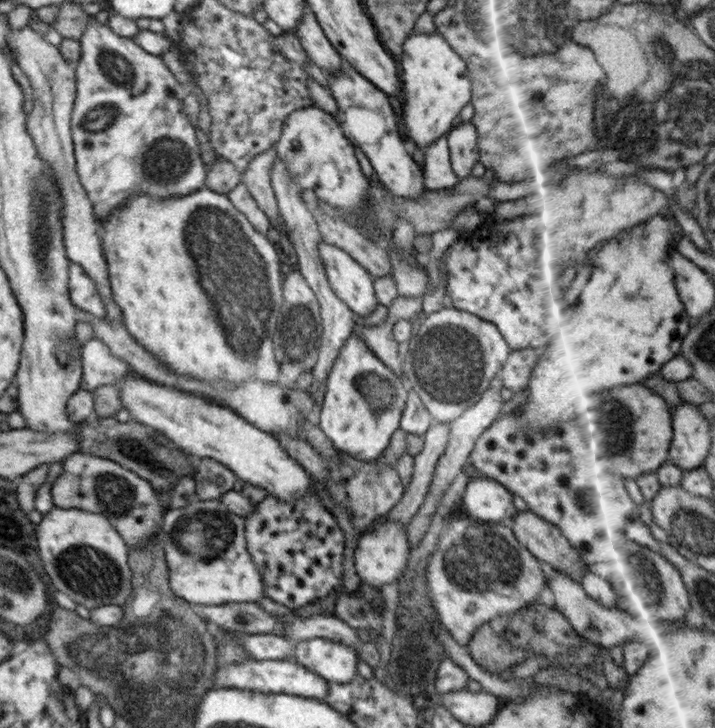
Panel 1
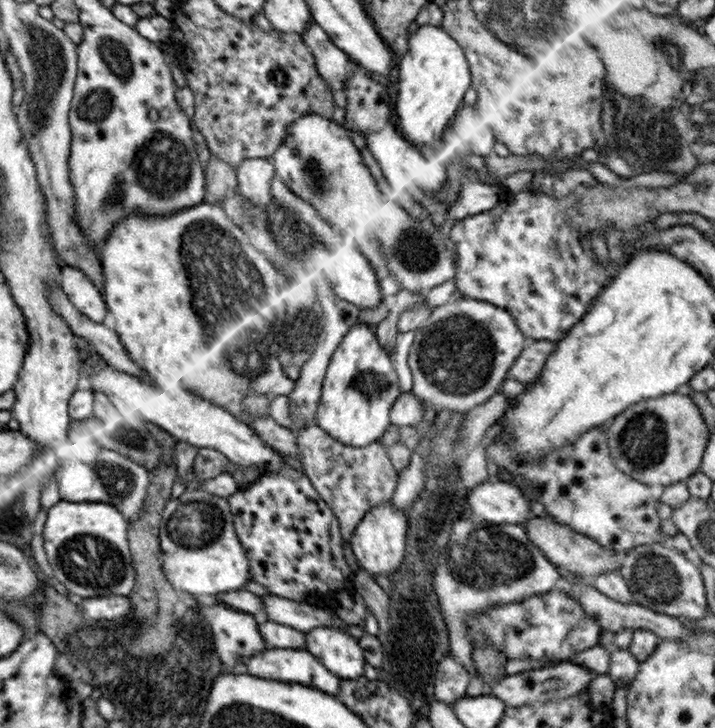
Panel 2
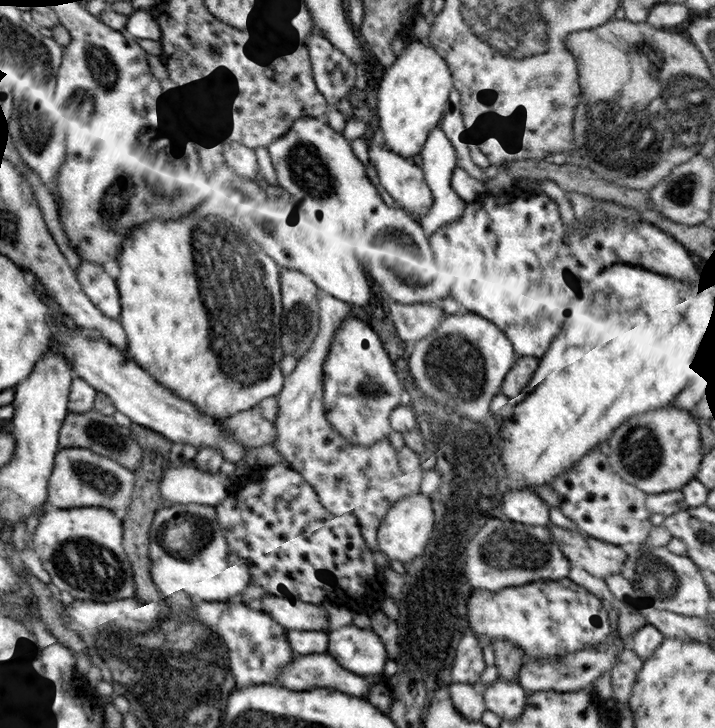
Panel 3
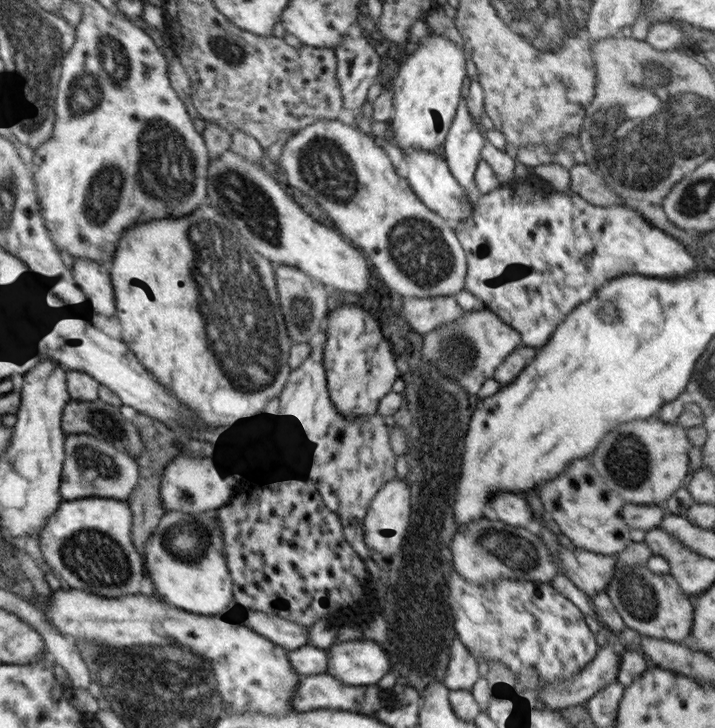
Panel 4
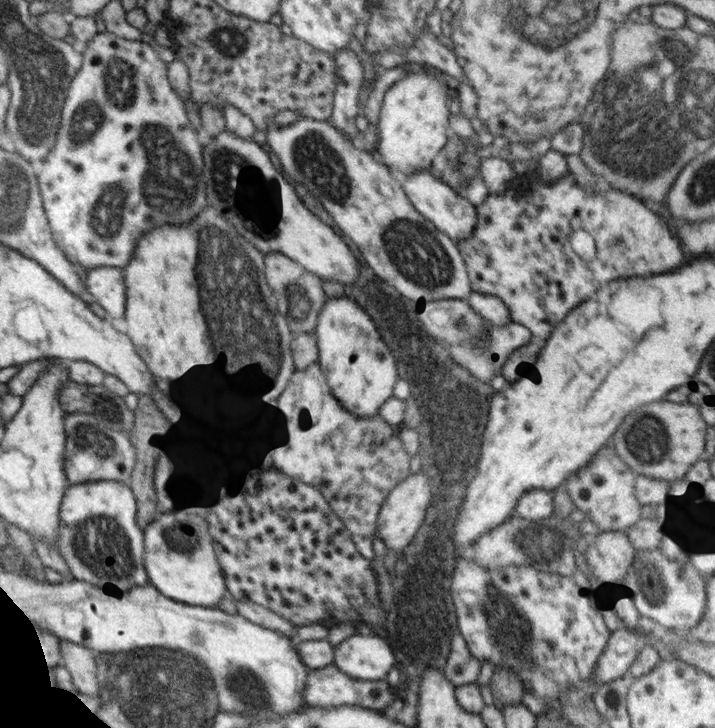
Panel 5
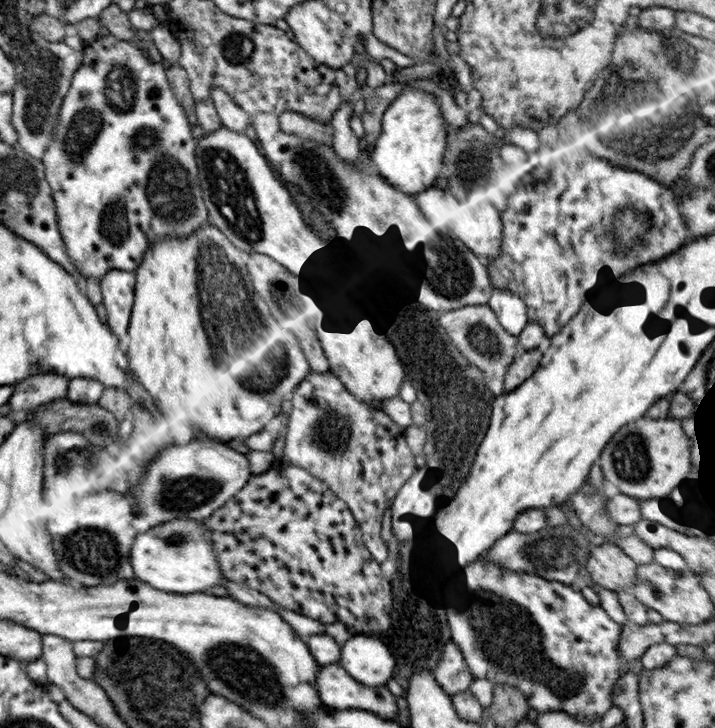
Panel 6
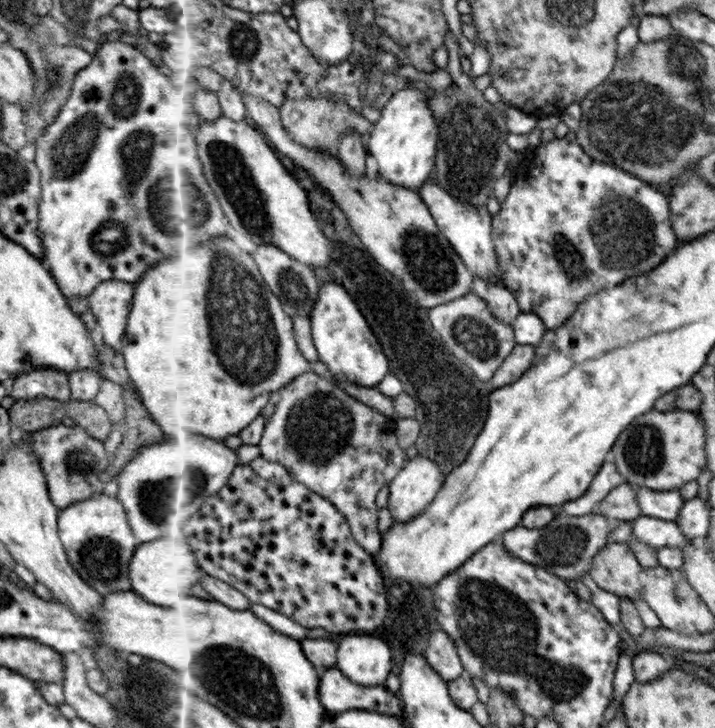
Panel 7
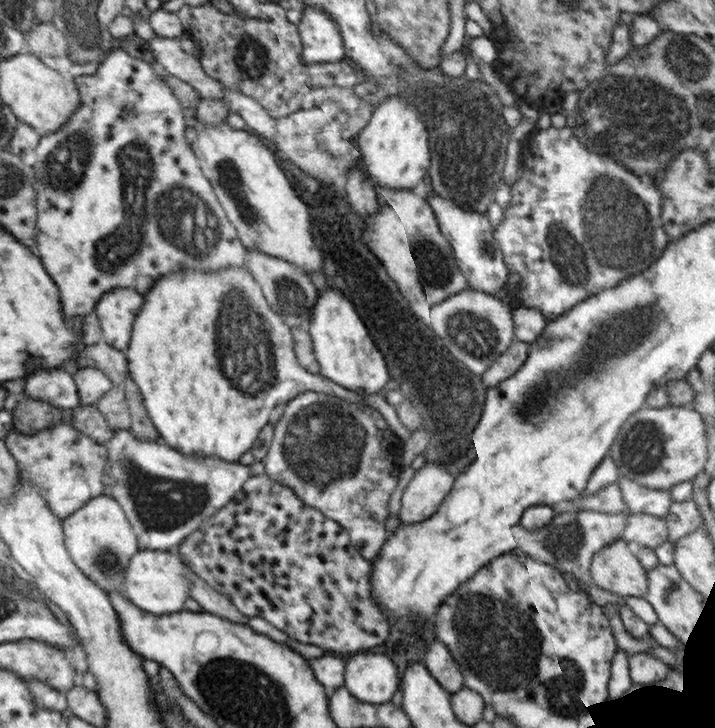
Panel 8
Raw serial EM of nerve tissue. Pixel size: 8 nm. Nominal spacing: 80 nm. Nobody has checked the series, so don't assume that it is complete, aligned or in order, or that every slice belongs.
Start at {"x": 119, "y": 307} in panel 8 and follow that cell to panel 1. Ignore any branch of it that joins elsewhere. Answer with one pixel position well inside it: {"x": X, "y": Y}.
{"x": 83, "y": 294}

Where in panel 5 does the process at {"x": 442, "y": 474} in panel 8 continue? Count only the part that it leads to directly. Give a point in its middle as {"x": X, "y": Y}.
{"x": 405, "y": 509}

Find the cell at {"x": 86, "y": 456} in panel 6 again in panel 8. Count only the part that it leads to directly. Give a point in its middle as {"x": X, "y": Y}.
{"x": 69, "y": 468}

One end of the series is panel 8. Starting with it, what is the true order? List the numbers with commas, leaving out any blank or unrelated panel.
8, 7, 6, 5, 4, 3, 2, 1

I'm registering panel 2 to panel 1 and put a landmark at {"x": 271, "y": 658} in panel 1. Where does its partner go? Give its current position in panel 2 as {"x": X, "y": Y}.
{"x": 275, "y": 643}

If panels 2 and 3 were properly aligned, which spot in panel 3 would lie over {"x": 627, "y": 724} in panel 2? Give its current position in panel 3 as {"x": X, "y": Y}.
{"x": 629, "y": 714}

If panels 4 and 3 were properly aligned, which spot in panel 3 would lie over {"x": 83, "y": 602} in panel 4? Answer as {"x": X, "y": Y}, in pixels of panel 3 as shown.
{"x": 80, "y": 608}

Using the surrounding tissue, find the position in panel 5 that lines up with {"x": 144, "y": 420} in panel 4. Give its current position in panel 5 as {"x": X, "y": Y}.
{"x": 147, "y": 409}

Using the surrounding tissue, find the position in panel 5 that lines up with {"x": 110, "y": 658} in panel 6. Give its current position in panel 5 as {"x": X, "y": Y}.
{"x": 129, "y": 671}

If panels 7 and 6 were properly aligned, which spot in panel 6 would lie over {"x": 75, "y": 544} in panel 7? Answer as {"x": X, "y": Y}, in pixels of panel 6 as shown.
{"x": 68, "y": 537}

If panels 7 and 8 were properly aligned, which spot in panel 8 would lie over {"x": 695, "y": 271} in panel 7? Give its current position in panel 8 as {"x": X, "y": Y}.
{"x": 691, "y": 267}

